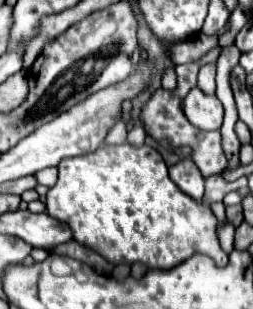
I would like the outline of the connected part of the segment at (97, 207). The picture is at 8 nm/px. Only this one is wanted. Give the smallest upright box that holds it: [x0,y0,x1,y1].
[45,142,229,270]

